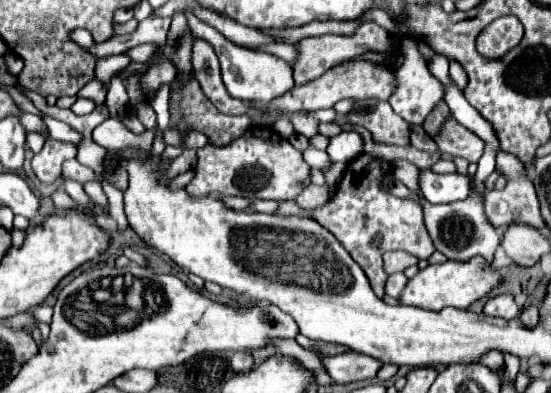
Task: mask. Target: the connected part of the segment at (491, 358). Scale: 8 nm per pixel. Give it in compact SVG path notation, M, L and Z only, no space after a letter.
M489 352L489 356L485 354L485 356L481 358L481 362L483 362L485 366L489 366L493 372L497 372L497 374L501 376L499 368L503 368L503 366L505 366L505 362L503 362L503 354L499 354L499 352Z

